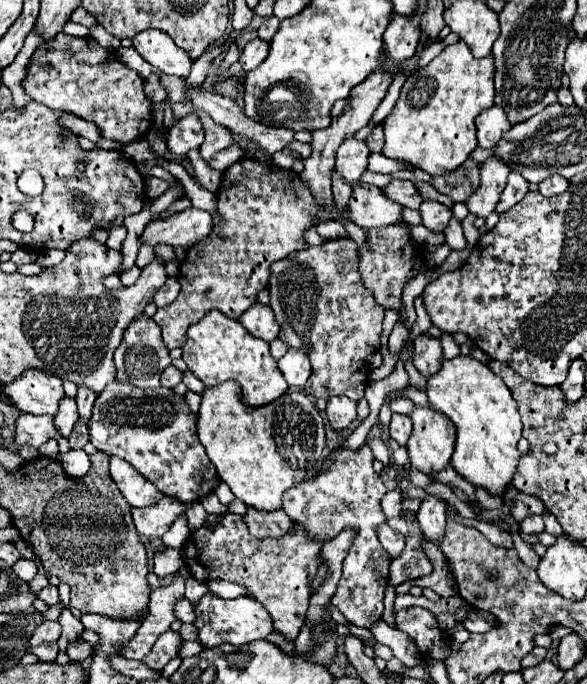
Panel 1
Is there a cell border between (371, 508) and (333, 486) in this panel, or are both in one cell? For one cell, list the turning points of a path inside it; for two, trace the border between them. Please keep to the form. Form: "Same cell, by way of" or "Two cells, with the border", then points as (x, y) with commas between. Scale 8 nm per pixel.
Same cell, by way of (358, 502)

